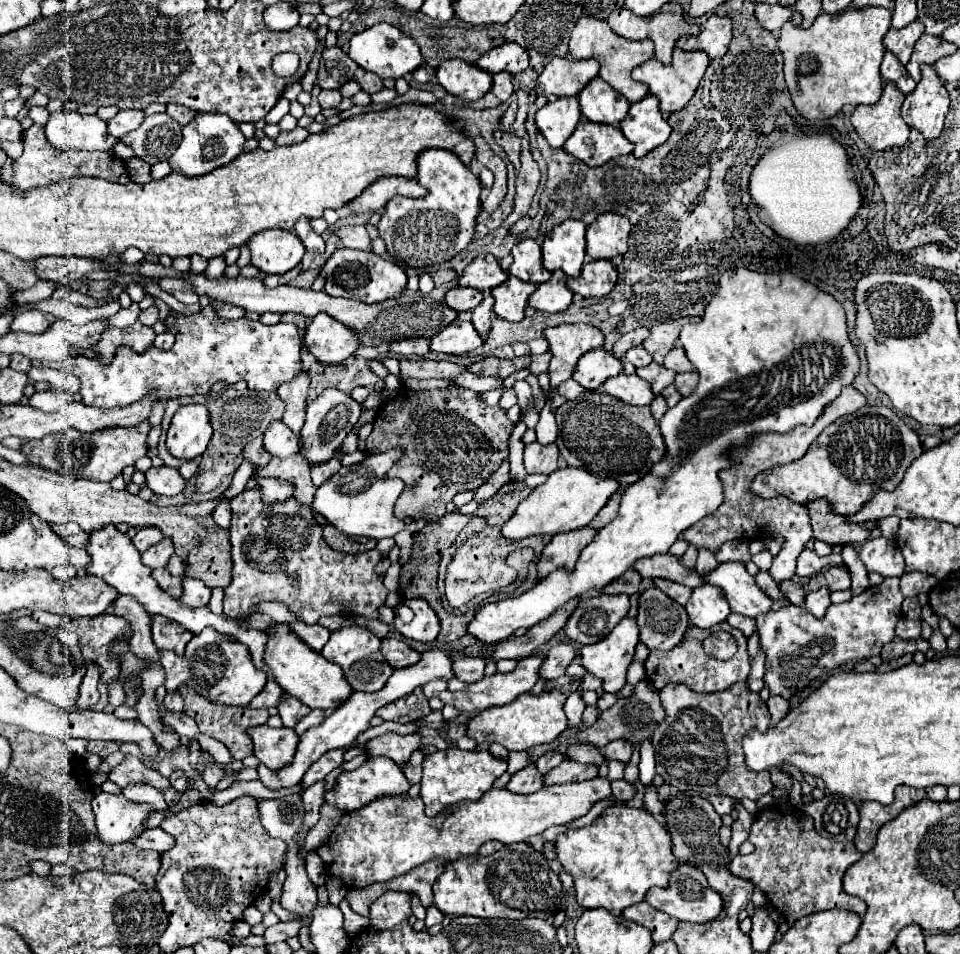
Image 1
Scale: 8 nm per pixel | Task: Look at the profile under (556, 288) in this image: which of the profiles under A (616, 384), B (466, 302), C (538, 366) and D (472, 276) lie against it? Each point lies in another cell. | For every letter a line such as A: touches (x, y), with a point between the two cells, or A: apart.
A: apart
B: apart
C: apart
D: apart

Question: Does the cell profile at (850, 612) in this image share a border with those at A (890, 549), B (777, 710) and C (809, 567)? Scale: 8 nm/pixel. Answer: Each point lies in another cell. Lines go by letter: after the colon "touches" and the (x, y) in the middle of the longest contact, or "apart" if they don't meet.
A: touches (890, 576)
B: touches (781, 697)
C: apart

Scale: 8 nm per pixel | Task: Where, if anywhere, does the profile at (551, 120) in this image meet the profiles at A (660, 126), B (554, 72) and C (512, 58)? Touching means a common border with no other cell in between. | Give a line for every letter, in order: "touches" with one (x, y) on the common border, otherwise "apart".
A: apart
B: touches (567, 96)
C: apart

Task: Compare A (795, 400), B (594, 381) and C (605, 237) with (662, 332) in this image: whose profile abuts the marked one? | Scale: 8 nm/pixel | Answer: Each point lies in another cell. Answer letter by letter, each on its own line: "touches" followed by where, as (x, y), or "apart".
A: touches (680, 330)
B: apart
C: apart

